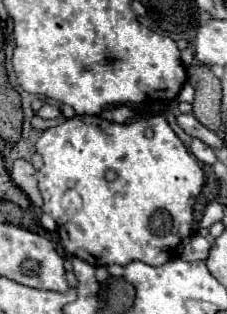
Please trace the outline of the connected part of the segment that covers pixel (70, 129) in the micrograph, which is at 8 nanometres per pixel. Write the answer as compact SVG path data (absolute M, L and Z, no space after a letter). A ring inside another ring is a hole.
M75 116L55 128L43 130L35 148L45 162L37 172L43 213L55 218L61 244L69 254L93 266L125 266L133 260L161 266L179 256L189 240L189 230L185 228L191 226L191 210L203 190L205 178L199 160L187 152L164 116L142 116L124 124L115 124L100 116ZM69 190L81 198L79 210L75 210L73 204L63 204L63 196ZM181 230L185 230L185 240L179 234Z

